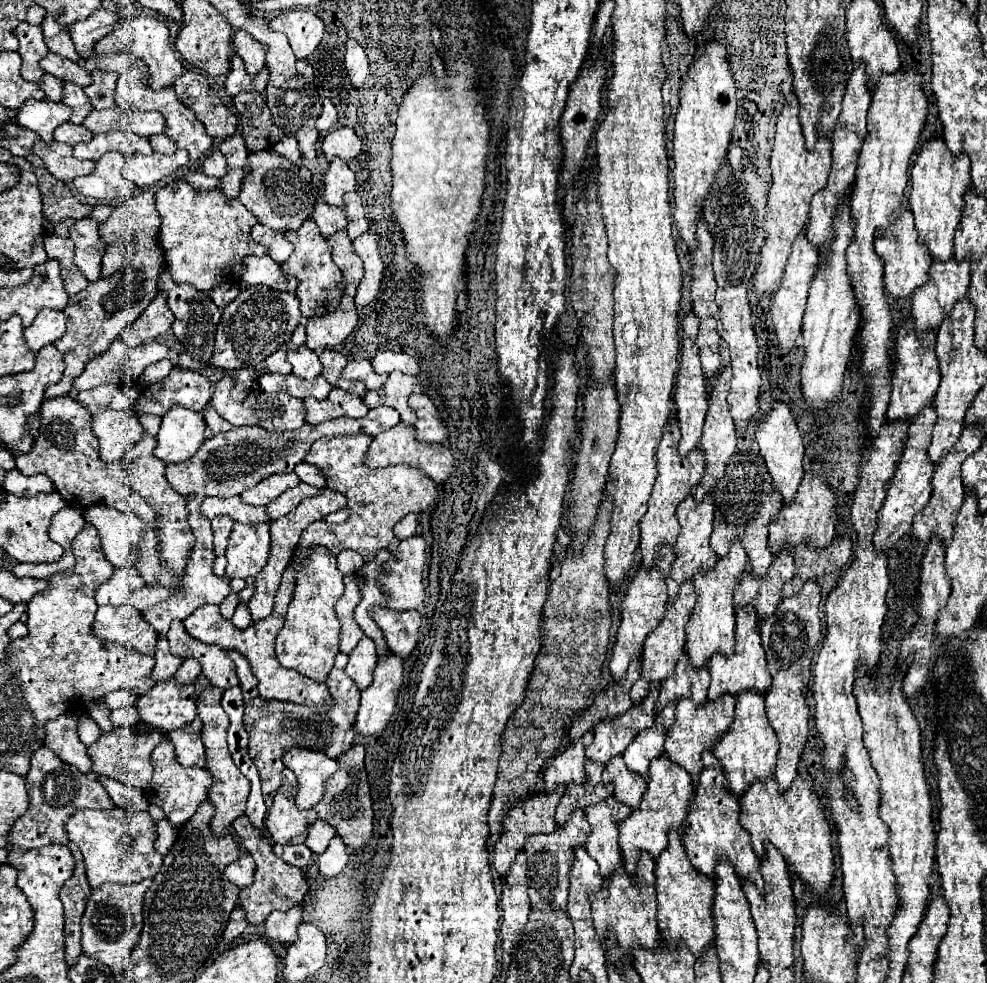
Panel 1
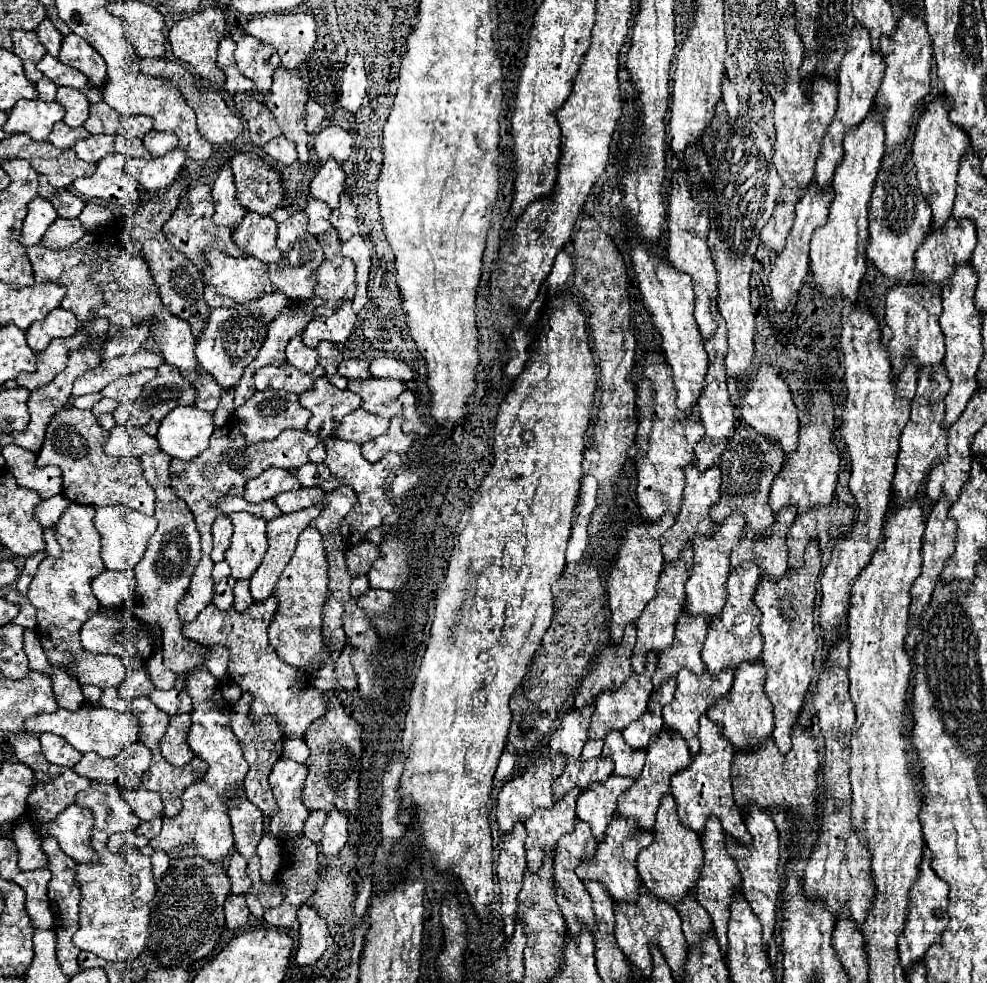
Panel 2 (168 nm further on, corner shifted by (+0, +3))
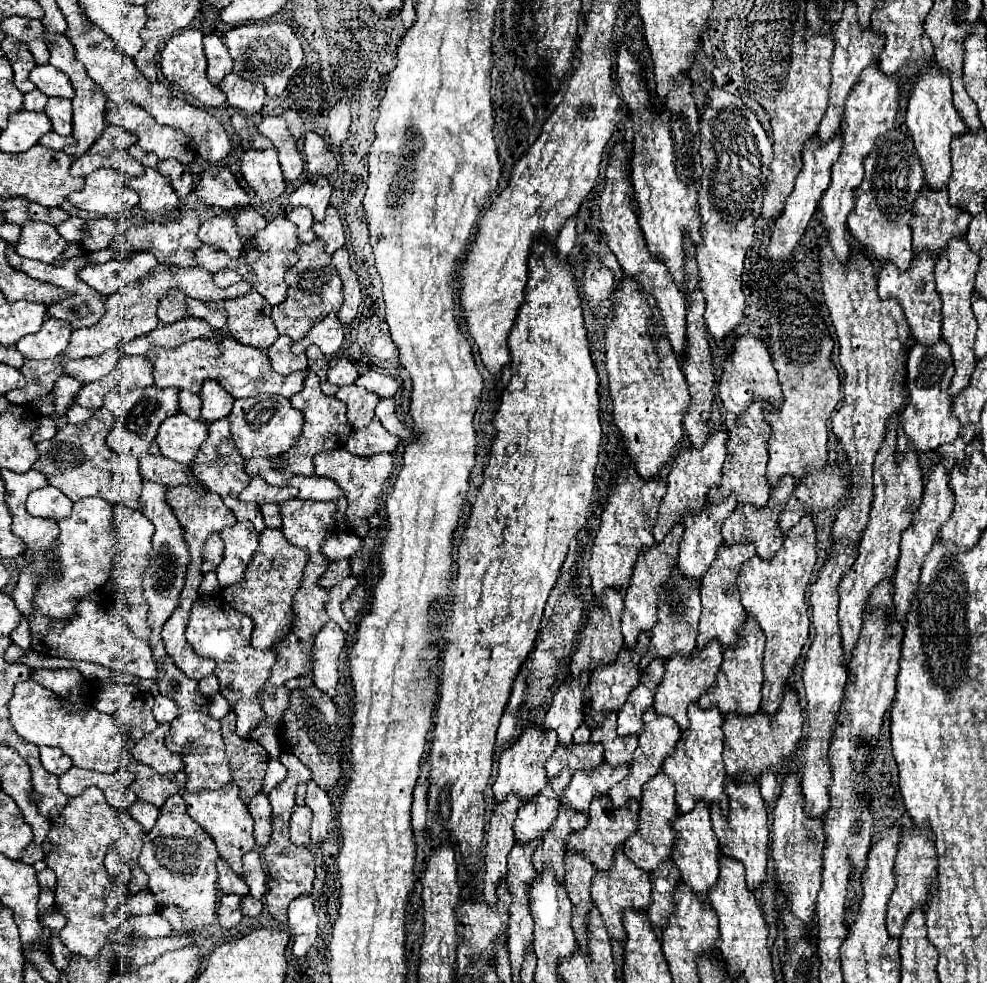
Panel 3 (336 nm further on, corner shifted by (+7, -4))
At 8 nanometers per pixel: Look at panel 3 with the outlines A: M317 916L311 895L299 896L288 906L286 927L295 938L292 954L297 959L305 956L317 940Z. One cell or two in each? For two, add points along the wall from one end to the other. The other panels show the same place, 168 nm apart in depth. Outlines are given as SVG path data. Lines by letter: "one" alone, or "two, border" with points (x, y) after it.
A: one

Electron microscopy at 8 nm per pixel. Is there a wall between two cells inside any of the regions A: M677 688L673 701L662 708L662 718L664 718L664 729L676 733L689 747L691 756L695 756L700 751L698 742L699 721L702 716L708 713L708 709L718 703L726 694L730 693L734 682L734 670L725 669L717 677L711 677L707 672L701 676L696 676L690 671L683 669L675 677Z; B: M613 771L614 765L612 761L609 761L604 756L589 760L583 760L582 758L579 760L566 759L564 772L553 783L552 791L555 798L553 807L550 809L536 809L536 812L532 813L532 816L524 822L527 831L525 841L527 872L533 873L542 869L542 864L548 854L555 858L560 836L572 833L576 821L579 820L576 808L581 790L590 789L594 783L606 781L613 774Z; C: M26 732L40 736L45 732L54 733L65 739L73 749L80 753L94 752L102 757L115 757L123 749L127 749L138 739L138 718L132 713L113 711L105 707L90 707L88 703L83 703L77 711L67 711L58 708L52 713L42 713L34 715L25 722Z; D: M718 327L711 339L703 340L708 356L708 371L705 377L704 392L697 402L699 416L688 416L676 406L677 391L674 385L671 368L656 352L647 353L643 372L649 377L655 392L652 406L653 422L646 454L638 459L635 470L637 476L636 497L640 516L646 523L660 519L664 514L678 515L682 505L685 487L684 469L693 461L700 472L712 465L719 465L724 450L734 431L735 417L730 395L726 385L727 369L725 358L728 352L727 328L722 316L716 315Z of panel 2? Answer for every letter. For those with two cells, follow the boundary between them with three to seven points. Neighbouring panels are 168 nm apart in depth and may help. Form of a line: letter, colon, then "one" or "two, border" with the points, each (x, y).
A: one
B: two, border (581, 789), (572, 788), (558, 800), (555, 800)
C: one
D: two, border (699, 416), (704, 434), (702, 439), (693, 447), (694, 460)

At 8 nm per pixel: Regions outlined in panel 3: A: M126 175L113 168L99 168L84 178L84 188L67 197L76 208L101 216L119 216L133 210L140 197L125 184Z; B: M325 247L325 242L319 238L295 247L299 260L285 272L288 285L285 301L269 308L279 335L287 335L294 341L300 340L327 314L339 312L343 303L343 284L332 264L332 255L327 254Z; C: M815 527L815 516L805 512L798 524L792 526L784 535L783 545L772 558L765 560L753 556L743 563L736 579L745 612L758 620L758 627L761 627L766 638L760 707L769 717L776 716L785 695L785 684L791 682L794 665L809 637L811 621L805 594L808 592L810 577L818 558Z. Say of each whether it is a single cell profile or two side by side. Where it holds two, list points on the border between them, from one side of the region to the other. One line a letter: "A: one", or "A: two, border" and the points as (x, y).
A: one
B: one
C: one

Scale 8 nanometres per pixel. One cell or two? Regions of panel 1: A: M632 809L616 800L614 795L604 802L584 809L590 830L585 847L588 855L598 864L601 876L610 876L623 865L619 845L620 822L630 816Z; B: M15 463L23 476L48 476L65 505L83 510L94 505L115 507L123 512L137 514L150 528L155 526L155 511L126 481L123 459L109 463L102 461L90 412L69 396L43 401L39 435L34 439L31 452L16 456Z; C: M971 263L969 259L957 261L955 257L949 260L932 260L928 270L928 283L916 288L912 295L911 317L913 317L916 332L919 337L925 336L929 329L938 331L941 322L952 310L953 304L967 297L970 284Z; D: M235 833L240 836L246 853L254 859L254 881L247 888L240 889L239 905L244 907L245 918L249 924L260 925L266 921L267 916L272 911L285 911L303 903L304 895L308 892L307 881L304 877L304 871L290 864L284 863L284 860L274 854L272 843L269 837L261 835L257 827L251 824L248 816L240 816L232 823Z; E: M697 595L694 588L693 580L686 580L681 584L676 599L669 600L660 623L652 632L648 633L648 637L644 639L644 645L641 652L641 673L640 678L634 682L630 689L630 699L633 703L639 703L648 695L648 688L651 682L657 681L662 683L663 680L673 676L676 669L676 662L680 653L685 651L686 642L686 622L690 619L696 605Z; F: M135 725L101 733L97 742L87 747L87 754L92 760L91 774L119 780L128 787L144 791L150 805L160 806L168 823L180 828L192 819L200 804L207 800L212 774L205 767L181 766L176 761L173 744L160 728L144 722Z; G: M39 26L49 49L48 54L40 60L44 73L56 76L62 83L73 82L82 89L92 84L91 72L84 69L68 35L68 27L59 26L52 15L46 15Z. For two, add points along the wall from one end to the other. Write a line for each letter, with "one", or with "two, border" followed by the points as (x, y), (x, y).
A: one
B: one
C: one
D: one
E: one
F: two, border (165, 738), (151, 752), (152, 776), (147, 786), (142, 790)
G: two, border (49, 51), (51, 50), (59, 55), (68, 57), (74, 62), (81, 63)

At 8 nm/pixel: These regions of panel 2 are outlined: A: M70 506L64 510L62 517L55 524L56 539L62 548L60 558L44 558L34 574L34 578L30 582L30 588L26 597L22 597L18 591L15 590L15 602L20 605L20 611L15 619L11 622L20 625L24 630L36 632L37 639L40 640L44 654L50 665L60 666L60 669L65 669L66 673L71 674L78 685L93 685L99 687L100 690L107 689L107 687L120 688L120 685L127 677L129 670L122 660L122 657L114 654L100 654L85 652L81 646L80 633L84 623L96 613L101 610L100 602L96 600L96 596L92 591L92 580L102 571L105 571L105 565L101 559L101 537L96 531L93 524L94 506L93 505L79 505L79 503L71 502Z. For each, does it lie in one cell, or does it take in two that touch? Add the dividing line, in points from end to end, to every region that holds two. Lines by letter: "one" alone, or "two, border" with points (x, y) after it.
A: two, border (27, 596), (27, 600), (35, 608), (35, 631)

